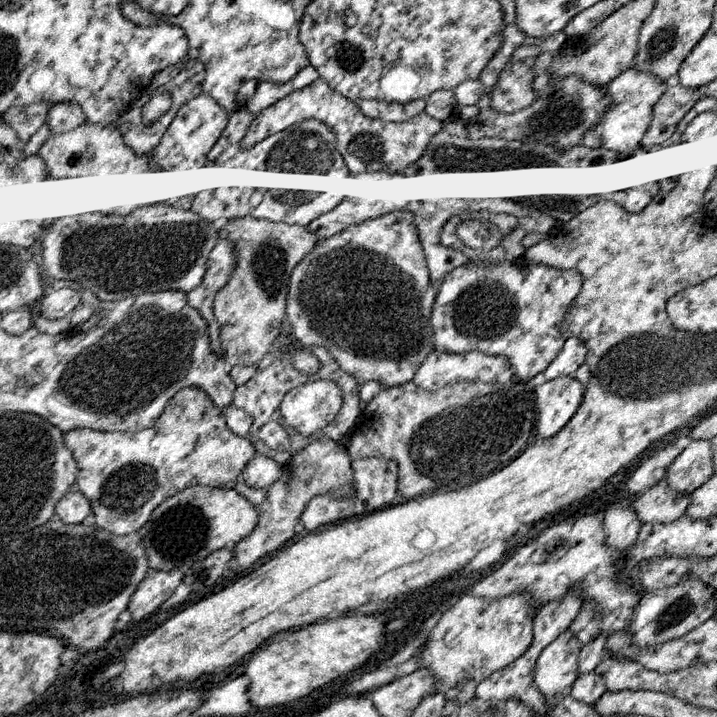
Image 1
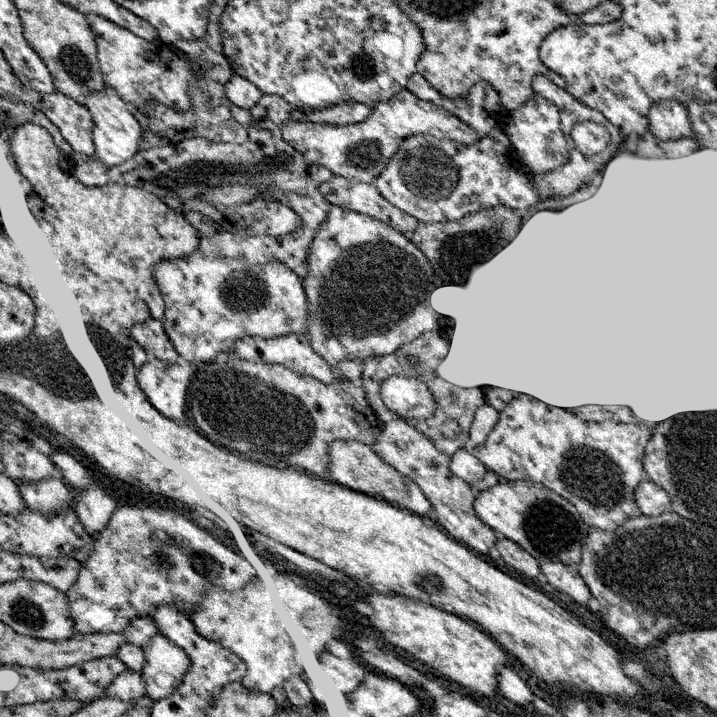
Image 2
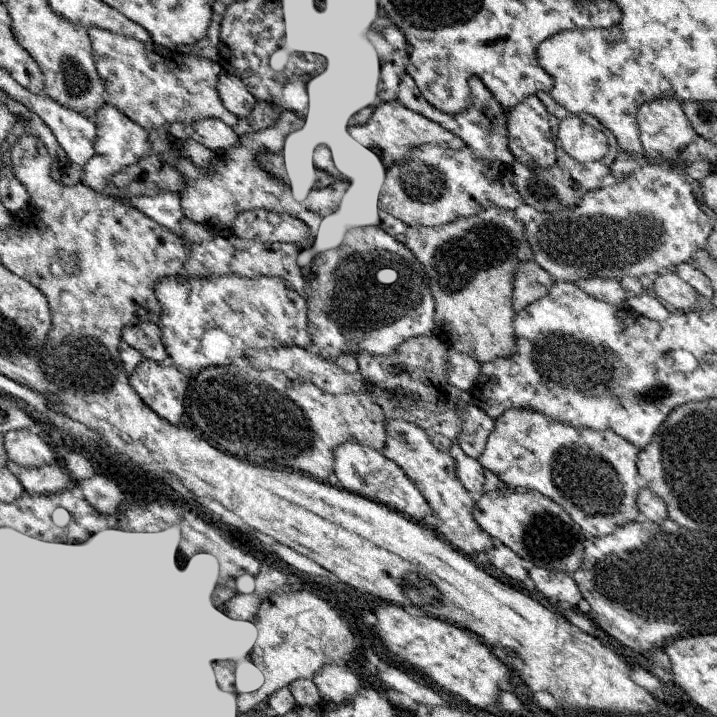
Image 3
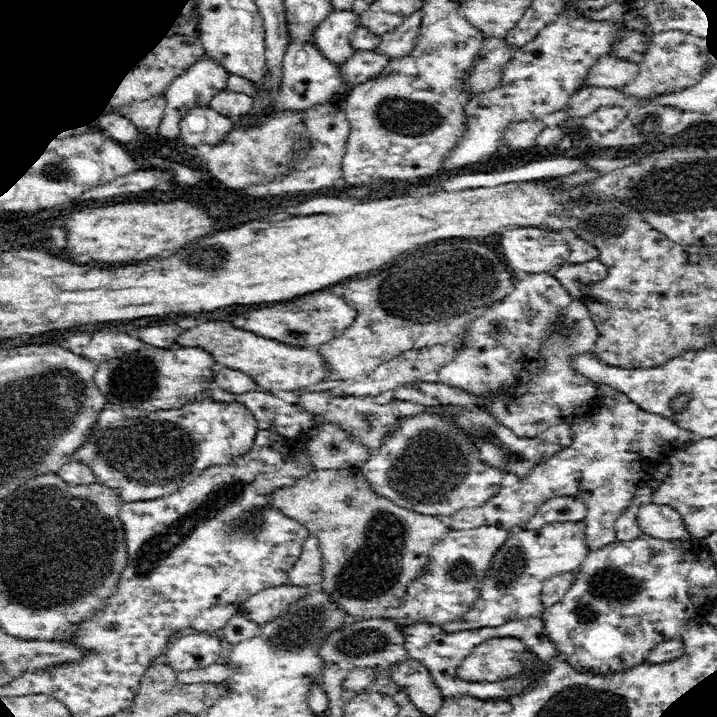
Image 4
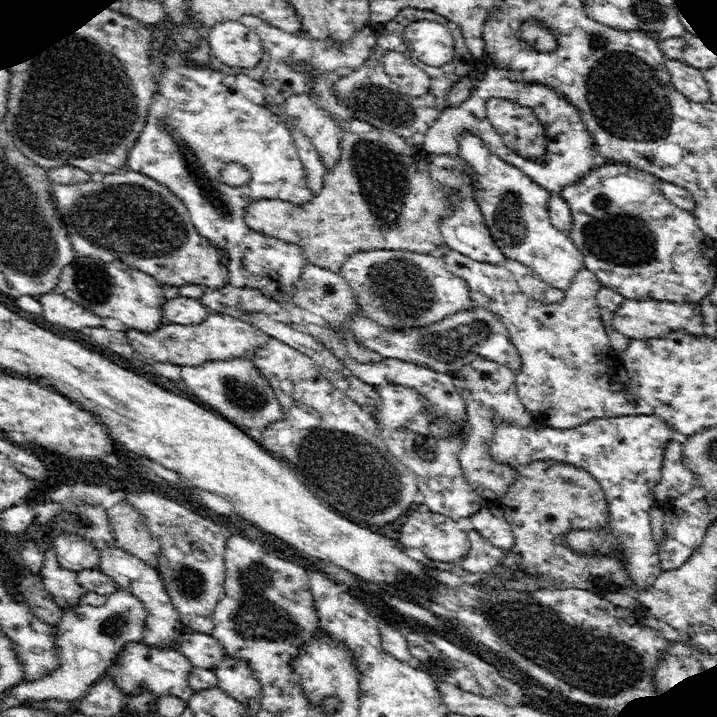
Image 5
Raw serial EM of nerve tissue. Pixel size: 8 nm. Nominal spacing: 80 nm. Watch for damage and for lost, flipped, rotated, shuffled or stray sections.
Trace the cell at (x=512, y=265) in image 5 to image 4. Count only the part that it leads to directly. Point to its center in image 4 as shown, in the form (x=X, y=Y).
(x=560, y=507)

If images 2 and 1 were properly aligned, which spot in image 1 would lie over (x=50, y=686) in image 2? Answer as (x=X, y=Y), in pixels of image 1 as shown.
(x=658, y=682)

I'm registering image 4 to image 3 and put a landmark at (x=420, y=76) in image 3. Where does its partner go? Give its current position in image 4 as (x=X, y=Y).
(x=535, y=653)

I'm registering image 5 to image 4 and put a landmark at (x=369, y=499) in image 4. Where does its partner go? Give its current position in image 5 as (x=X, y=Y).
(x=359, y=249)

